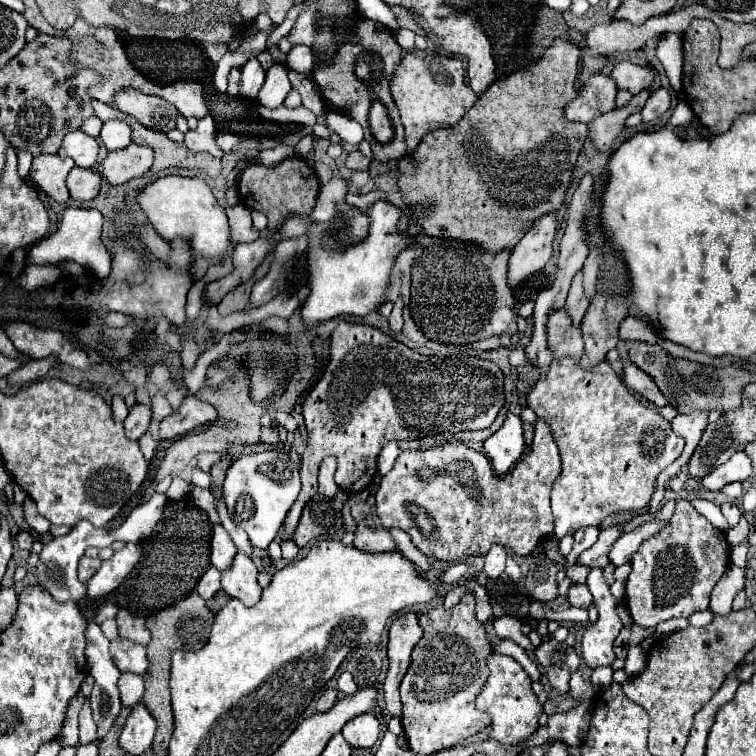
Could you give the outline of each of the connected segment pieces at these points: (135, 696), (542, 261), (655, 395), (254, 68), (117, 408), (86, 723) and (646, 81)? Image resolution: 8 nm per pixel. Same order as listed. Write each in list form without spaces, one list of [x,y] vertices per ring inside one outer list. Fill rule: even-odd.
[[[122,674],[118,680],[122,706],[136,706],[144,694],[144,678],[138,674]]]
[[[546,214],[512,248],[508,260],[508,286],[514,290],[526,278],[540,272],[552,256],[552,240],[556,234],[556,216]]]
[[[626,362],[626,366],[624,366],[624,382],[628,384],[628,388],[636,390],[638,394],[642,394],[650,402],[654,402],[658,408],[668,404],[664,394],[658,390],[656,382],[646,372],[642,372],[638,366],[634,366],[632,362]]]
[[[250,58],[244,66],[242,66],[242,96],[254,100],[258,96],[258,90],[262,88],[262,82],[266,78],[266,72],[262,70],[260,62],[256,58]]]
[[[120,396],[112,398],[112,416],[114,416],[116,422],[122,422],[128,416],[128,408],[126,408],[126,404]]]
[[[84,702],[84,708],[78,716],[78,724],[80,724],[80,742],[94,742],[94,734],[96,734],[96,726],[94,720],[90,716],[90,702]]]
[[[620,62],[612,70],[612,78],[618,84],[618,90],[628,90],[632,94],[638,94],[640,90],[648,88],[654,82],[656,70],[650,66],[638,66],[632,62]]]

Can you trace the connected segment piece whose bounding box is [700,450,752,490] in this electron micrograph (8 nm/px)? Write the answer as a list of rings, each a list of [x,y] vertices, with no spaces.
[[[738,450],[726,464],[710,472],[706,478],[700,480],[700,484],[706,490],[720,490],[722,486],[730,482],[744,482],[752,476],[752,462],[744,450]]]

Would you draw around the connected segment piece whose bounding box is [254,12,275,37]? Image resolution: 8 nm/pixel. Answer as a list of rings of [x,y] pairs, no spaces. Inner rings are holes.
[[[261,12],[254,20],[254,24],[256,24],[256,29],[261,32],[268,32],[268,37],[270,36],[271,32],[274,30],[275,26],[271,21],[268,14],[265,12]]]

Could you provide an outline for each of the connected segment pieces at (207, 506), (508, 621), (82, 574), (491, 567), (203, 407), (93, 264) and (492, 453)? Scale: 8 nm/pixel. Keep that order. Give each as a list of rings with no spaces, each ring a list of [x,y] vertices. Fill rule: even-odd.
[[[194,488],[192,490],[192,498],[194,502],[208,514],[208,518],[214,522],[214,524],[220,524],[220,516],[218,516],[218,510],[216,510],[216,498],[210,490],[204,490],[204,488]]]
[[[503,616],[495,619],[494,630],[499,638],[508,638],[516,642],[526,651],[534,652],[536,647],[532,646],[528,636],[521,631],[523,622],[515,616]]]
[[[82,556],[80,558],[80,564],[78,564],[78,578],[80,582],[86,582],[98,568],[100,568],[102,560],[100,558],[88,558],[88,556]]]
[[[492,546],[490,552],[486,554],[486,564],[484,572],[488,578],[498,578],[506,568],[506,548],[504,546]]]
[[[190,394],[190,396],[184,398],[182,406],[178,408],[178,412],[170,414],[160,424],[160,438],[162,440],[170,440],[170,438],[176,438],[176,436],[188,434],[196,426],[212,424],[212,422],[218,422],[218,420],[220,420],[218,410],[212,404],[202,402],[200,398]]]
[[[66,208],[58,230],[54,234],[50,234],[48,238],[36,242],[28,250],[26,264],[46,266],[46,264],[72,260],[72,262],[78,262],[90,274],[96,272],[96,278],[108,276],[110,268],[112,268],[110,266],[110,254],[108,254],[106,246],[102,244],[100,232],[102,232],[102,214],[100,214],[100,210],[96,210],[96,208]]]
[[[510,412],[504,426],[484,442],[484,450],[496,476],[508,474],[524,454],[522,420]]]

